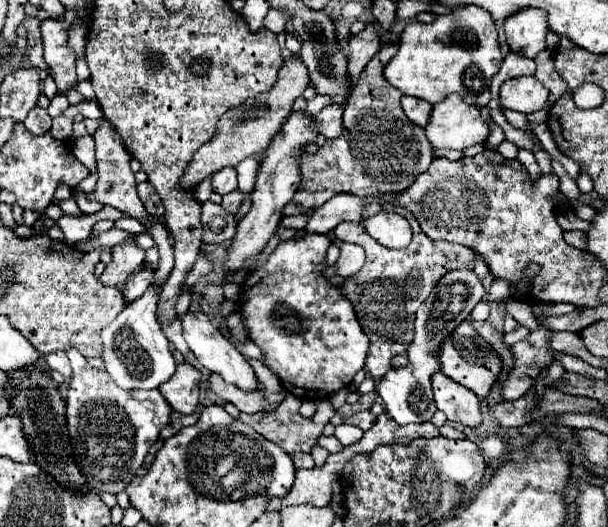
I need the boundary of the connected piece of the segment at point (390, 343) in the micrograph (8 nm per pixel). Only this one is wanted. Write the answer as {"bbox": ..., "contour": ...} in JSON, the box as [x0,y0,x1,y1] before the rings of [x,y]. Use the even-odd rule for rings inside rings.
{"bbox":[334,220,474,380],"contour":[[[416,220],[410,222],[414,238],[404,250],[392,250],[378,244],[366,230],[362,222],[340,222],[334,230],[344,242],[360,244],[366,250],[366,264],[352,280],[342,284],[342,292],[354,304],[358,322],[366,336],[370,338],[370,350],[366,356],[366,370],[372,378],[382,380],[388,370],[392,370],[392,358],[406,354],[412,342],[412,320],[420,304],[430,296],[436,280],[452,268],[474,268],[474,250],[452,244],[452,242],[432,242],[422,232]]]}

